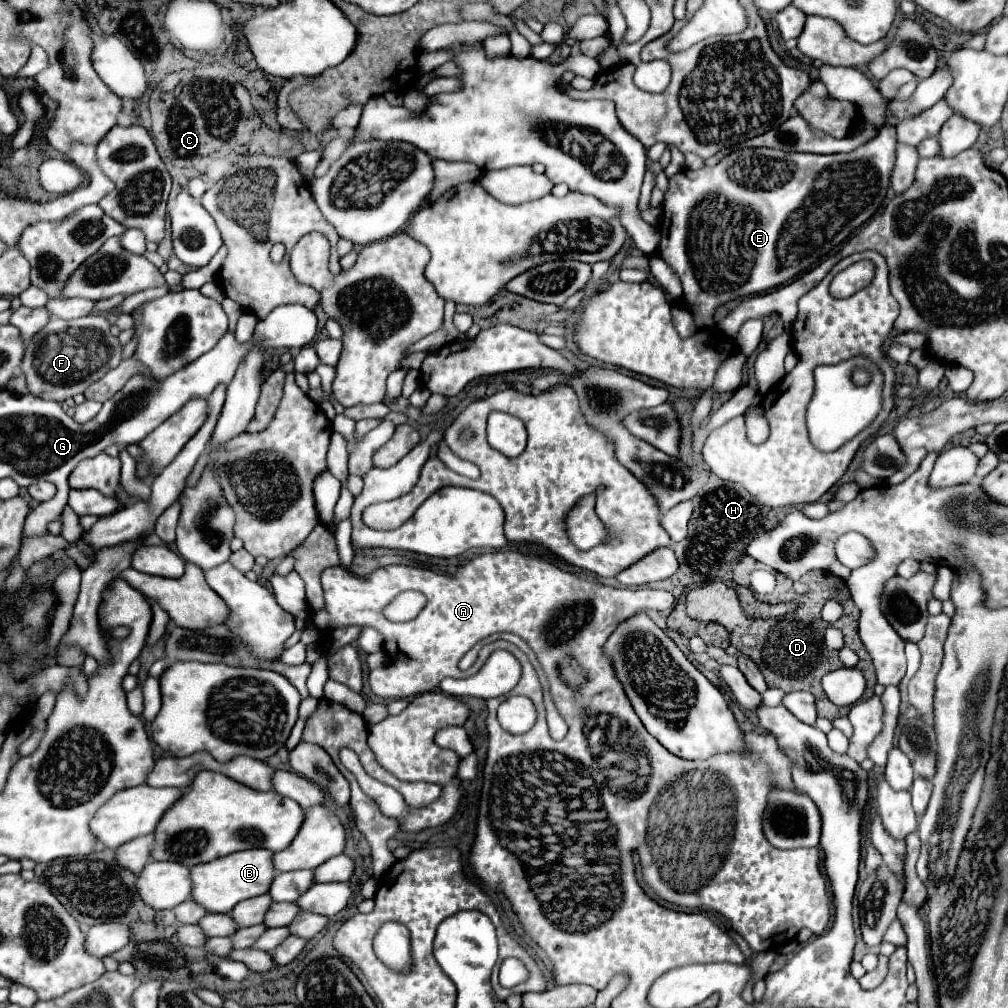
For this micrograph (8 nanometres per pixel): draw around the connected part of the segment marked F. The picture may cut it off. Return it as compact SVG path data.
M91 313L73 321L51 319L27 343L21 373L31 395L63 403L65 399L83 393L109 369L115 369L121 363L121 351L123 347L119 345L117 337L109 333L109 321L105 315Z

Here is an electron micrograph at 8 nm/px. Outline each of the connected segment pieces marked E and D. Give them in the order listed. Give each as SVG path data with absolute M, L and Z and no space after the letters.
M883 125L879 129L879 135L871 141L867 141L865 145L857 147L855 151L849 153L833 153L833 155L815 155L815 153L783 153L781 149L767 149L767 147L759 147L759 149L737 149L729 155L725 155L717 165L713 167L701 167L699 171L691 171L691 169L683 169L679 173L675 173L673 177L669 177L669 187L665 191L665 201L663 201L663 213L659 219L659 233L661 233L661 241L659 241L659 255L665 259L665 263L669 263L675 273L679 275L681 283L683 283L683 295L685 299L691 303L689 309L695 315L697 327L699 329L707 329L713 327L713 313L719 305L743 297L743 295L753 295L753 293L761 293L767 289L773 289L781 283L785 283L787 279L795 277L799 271L809 269L813 263L817 263L821 257L829 255L839 243L843 243L849 233L857 227L861 227L867 219L871 219L875 215L875 211L881 207L883 199L887 197L887 189L889 189L889 179L891 179L891 171L895 167L896 160L896 129L893 125Z
M825 569L825 571L806 573L802 576L799 583L806 587L806 592L804 594L799 594L801 588L798 589L800 591L795 592L794 582L793 585L791 585L791 589L789 589L789 581L787 581L787 589L781 589L781 591L779 591L779 593L785 593L785 601L781 601L784 603L789 601L789 595L791 595L791 593L796 593L801 596L803 595L803 597L799 597L799 601L797 601L799 607L797 607L795 611L783 615L783 617L777 617L777 619L773 619L773 621L767 621L767 635L753 635L753 637L757 639L757 641L755 641L755 647L745 647L743 643L739 643L741 647L737 647L737 649L739 649L743 655L751 657L751 659L757 663L757 667L761 669L761 673L763 673L763 677L765 677L765 681L767 681L769 687L779 687L779 689L783 689L785 693L791 693L791 691L809 691L809 693L813 693L813 695L817 697L817 713L819 713L819 717L825 717L825 719L833 721L835 717L841 717L841 715L843 715L843 709L837 707L837 705L833 705L833 703L827 699L827 695L823 695L825 691L823 691L823 687L821 687L821 677L823 677L825 673L829 673L829 671L839 669L839 667L841 667L841 661L839 661L839 657L837 657L839 651L829 649L829 647L825 645L825 641L823 641L823 633L825 633L825 629L831 627L831 623L823 621L823 617L821 617L821 609L823 609L825 601L835 599L837 603L843 605L843 617L837 621L837 629L841 629L841 633L845 635L845 647L853 649L853 651L859 655L859 667L861 667L861 671L863 671L863 675L865 675L865 679L867 679L867 691L869 691L869 697L873 695L873 687L875 687L875 683L877 683L877 681L875 681L875 669L873 669L873 663L871 663L871 657L869 657L865 645L861 643L861 639L859 639L859 635L857 635L859 609L857 609L855 603L851 601L851 595L849 595L849 589L847 589L845 581L843 581L841 577L831 575L829 569Z

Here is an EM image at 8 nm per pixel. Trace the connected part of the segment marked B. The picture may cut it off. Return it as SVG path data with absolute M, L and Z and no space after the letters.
M249 849L249 851L231 853L227 857L191 867L191 879L193 879L191 897L199 905L203 905L209 913L229 913L239 901L267 893L275 873L277 871L273 867L273 853L269 849Z

